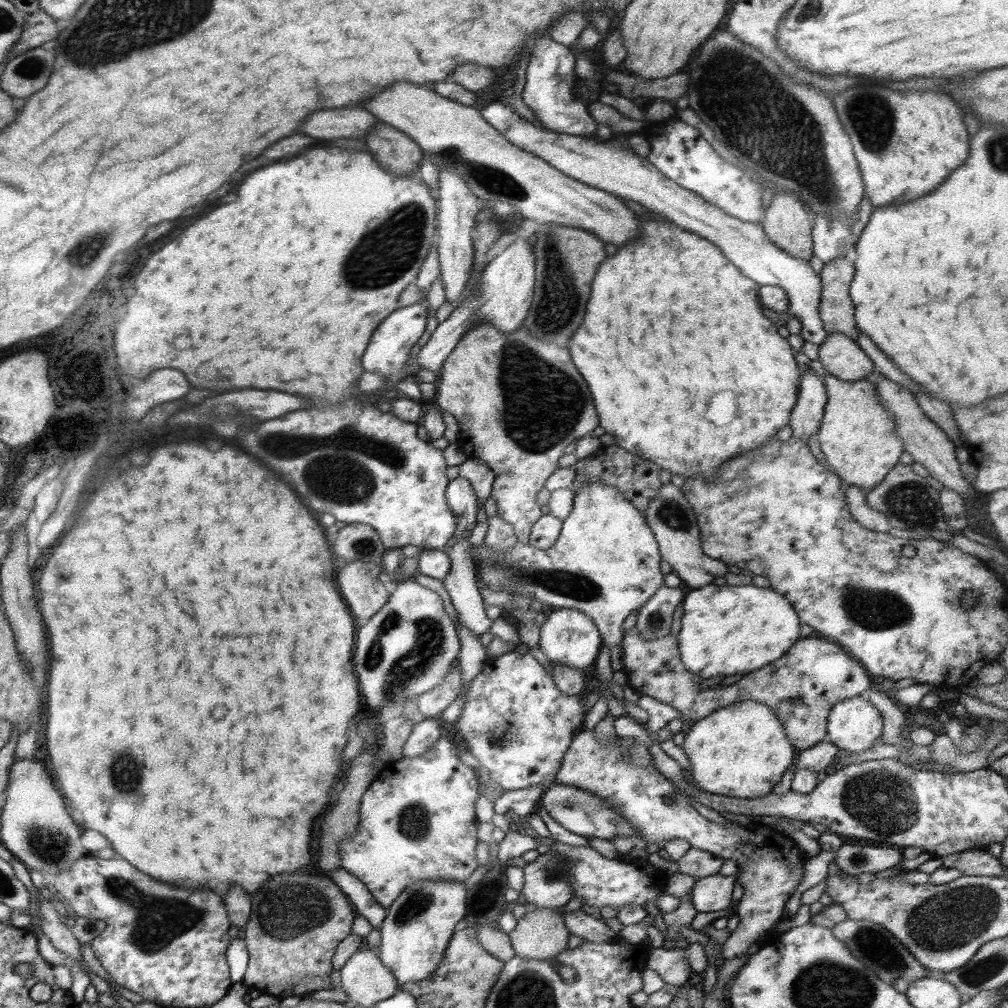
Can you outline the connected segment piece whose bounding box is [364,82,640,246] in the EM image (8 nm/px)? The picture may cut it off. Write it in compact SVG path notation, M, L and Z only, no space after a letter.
M396 82L364 102L364 108L382 123L407 134L439 170L451 170L484 200L508 202L524 218L584 229L602 242L626 246L640 236L640 222L622 199L566 176L539 156L526 152L500 134L476 108L440 96L428 86Z

